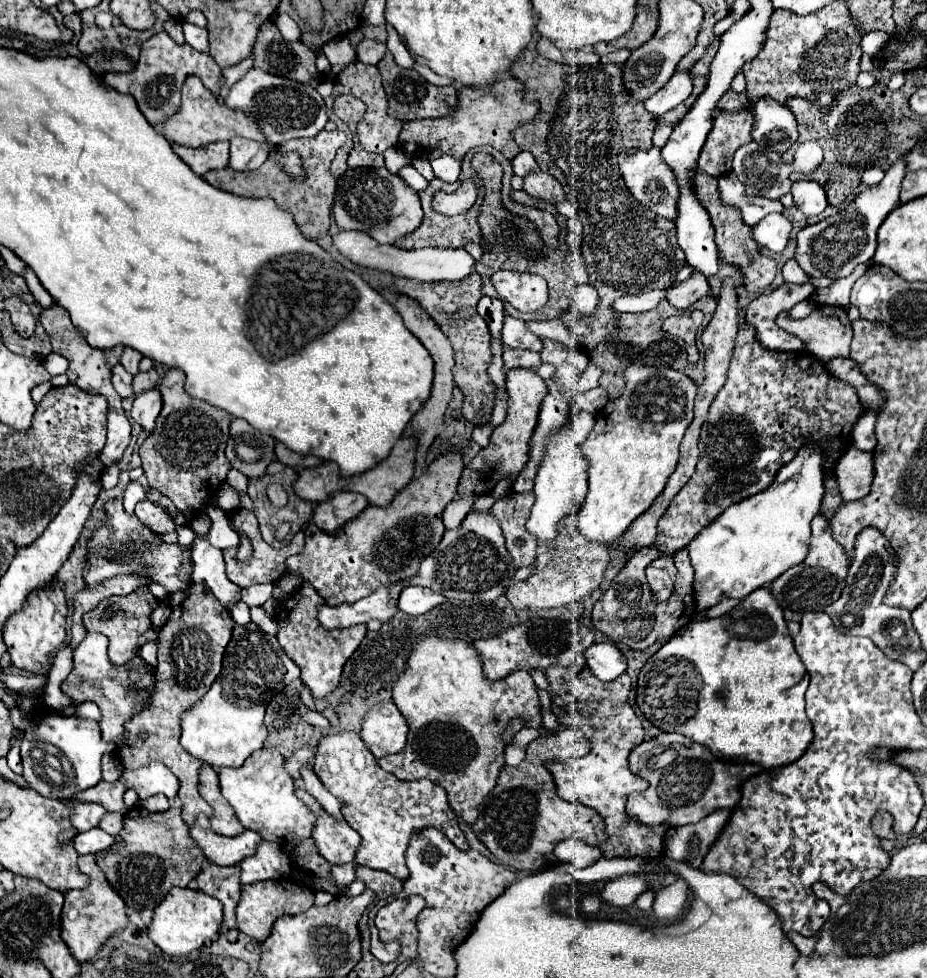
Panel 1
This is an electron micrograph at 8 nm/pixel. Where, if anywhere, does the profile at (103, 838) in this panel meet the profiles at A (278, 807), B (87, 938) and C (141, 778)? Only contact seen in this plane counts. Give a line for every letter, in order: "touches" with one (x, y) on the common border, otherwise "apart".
A: apart
B: touches (87, 853)
C: apart

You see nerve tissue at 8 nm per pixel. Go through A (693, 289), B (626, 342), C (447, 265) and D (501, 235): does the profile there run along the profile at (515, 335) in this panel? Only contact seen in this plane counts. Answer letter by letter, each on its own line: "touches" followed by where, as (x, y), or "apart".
A: apart
B: apart
C: apart
D: touches (516, 316)

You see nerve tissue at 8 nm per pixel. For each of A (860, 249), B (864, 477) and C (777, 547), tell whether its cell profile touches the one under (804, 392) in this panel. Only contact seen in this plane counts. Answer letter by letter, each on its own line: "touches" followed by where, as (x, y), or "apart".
A: apart
B: touches (836, 478)
C: touches (772, 482)

